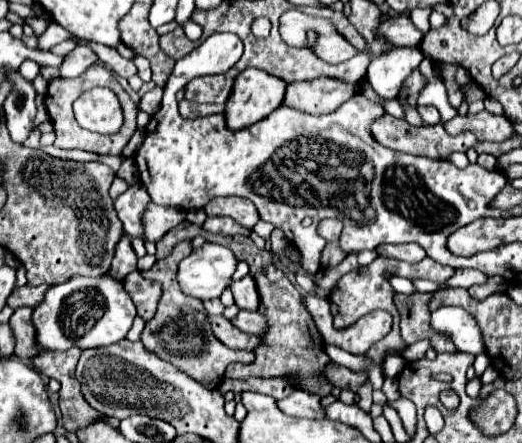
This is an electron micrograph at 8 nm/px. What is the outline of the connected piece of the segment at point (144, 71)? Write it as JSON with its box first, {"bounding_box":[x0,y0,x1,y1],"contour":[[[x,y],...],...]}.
{"bounding_box":[132,56,152,82],"contour":[[[134,56],[132,62],[134,62],[136,68],[138,68],[138,76],[140,76],[144,82],[150,82],[150,76],[152,76],[152,72],[150,72],[150,62],[148,62],[144,56]]]}

